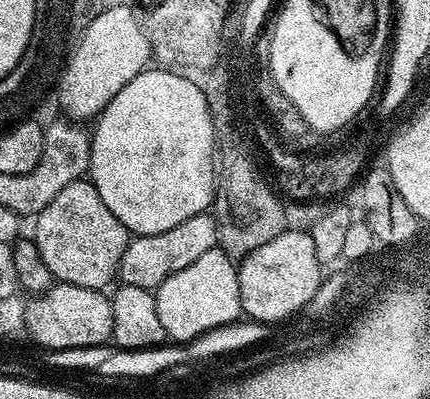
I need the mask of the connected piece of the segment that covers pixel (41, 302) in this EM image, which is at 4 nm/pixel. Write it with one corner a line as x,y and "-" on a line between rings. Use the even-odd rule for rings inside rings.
52,283
51,289
36,295
35,300
27,304
27,331
30,339
44,344
44,349
97,347
106,345
113,334
113,310
110,299
98,288
73,286
72,284

